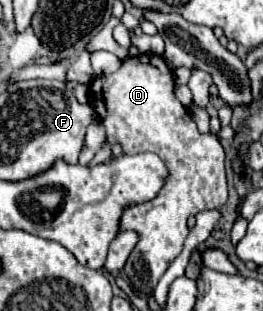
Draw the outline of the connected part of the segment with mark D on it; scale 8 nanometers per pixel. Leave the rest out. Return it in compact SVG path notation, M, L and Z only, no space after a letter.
M140 55L140 57L126 57L124 63L116 73L110 73L106 77L96 77L90 83L90 103L98 113L98 119L106 127L106 143L110 145L120 145L124 155L134 155L134 153L144 153L152 151L156 153L168 167L168 177L164 181L162 191L144 203L130 205L124 209L120 217L120 229L132 229L138 233L138 243L132 249L124 271L132 283L134 289L142 291L148 295L158 279L164 275L168 265L180 255L182 245L188 235L186 219L190 215L196 215L206 209L220 209L228 201L228 191L226 191L226 169L224 169L224 149L218 141L216 135L202 135L196 129L196 123L192 121L188 109L176 99L174 95L174 77L168 65L164 63L162 57L158 55Z

